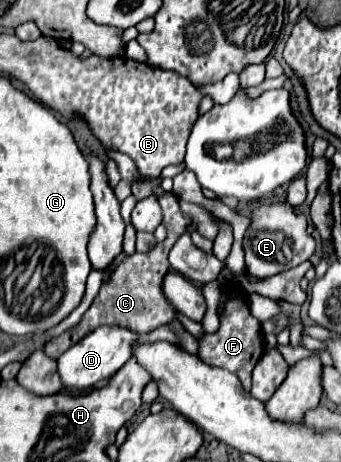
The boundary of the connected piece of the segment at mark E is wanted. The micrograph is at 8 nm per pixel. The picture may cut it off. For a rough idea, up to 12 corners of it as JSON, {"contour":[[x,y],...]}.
{"contour":[[289,205],[255,209],[245,263],[255,277],[315,253],[307,221]]}

